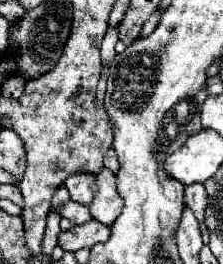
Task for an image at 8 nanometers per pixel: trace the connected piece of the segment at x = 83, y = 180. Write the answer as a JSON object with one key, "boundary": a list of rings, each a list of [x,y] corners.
{"boundary":[[[72,174],[72,178],[68,178],[68,182],[64,182],[70,198],[88,206],[96,194],[96,178],[92,174]]]}

